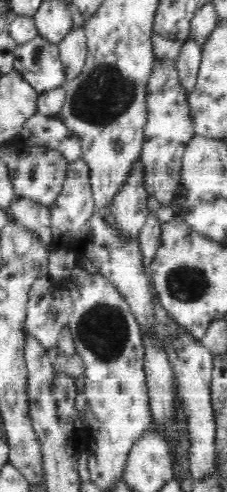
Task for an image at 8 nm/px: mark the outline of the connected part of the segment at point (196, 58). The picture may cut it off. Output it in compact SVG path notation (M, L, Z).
M189 35L182 48L180 48L180 56L176 58L175 67L180 77L180 86L185 90L186 97L192 93L199 72L201 63L202 49L199 44Z

